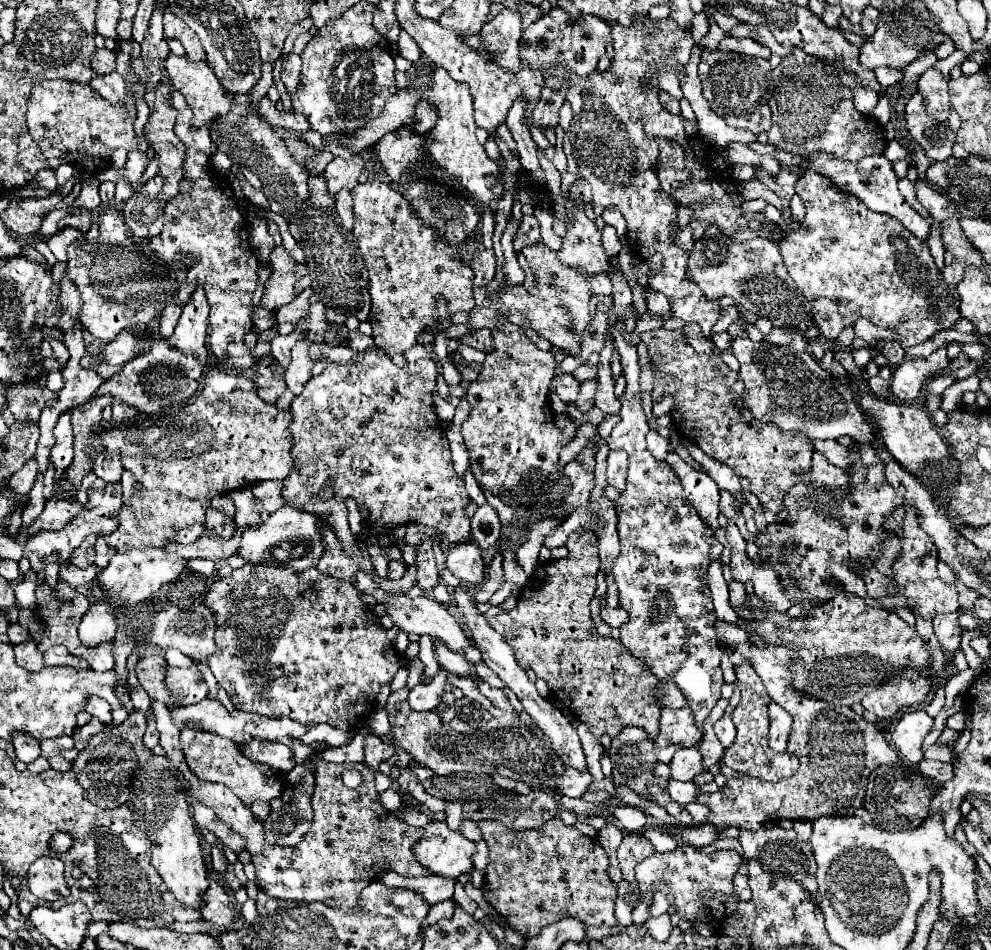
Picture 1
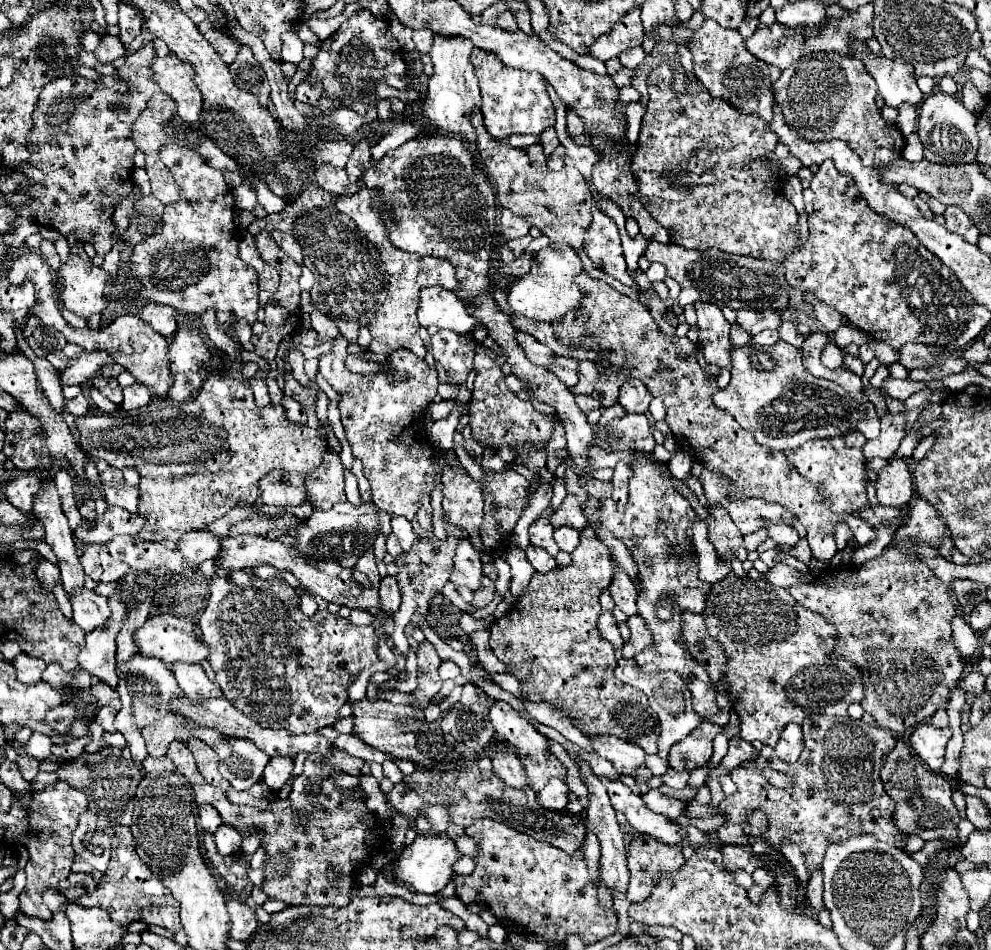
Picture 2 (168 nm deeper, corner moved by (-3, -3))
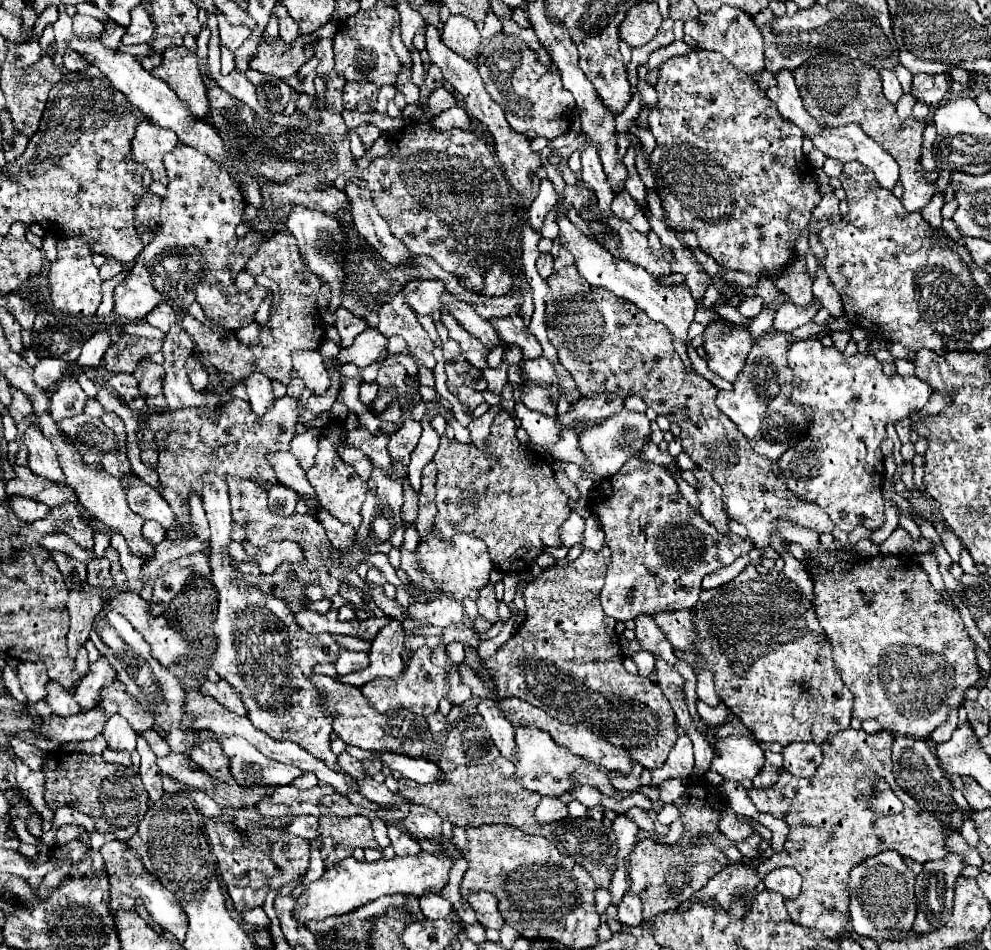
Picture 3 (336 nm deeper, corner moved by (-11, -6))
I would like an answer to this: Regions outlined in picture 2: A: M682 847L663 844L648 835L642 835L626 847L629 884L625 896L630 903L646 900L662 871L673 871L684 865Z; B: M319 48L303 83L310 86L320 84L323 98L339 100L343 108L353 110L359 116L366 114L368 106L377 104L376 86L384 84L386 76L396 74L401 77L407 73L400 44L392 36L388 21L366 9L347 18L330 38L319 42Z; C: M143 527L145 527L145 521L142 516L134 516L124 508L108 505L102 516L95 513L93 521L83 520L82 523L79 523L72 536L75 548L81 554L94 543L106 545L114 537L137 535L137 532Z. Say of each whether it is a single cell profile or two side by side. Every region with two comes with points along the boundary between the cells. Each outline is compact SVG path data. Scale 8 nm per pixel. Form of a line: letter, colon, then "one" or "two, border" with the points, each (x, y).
A: one
B: one
C: one

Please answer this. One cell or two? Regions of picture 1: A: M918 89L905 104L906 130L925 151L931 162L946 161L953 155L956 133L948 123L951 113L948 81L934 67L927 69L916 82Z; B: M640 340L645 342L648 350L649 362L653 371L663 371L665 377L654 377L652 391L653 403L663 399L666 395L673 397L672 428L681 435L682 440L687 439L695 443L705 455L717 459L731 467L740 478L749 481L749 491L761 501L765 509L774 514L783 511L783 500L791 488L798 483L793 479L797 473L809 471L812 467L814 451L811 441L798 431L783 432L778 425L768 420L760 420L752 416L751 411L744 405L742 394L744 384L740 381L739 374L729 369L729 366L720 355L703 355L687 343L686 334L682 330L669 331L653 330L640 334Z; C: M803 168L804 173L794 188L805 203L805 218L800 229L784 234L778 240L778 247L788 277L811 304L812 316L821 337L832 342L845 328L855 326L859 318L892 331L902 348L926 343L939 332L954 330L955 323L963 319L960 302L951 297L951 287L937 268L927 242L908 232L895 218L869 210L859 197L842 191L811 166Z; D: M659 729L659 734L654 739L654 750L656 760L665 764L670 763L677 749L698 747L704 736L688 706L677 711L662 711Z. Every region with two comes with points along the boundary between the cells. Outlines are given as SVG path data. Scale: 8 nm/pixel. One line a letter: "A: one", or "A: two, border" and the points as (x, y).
A: two, border (917, 90), (922, 96), (925, 110), (938, 120), (947, 120)
B: one
C: one
D: two, border (655, 747), (665, 747), (673, 743), (680, 747)

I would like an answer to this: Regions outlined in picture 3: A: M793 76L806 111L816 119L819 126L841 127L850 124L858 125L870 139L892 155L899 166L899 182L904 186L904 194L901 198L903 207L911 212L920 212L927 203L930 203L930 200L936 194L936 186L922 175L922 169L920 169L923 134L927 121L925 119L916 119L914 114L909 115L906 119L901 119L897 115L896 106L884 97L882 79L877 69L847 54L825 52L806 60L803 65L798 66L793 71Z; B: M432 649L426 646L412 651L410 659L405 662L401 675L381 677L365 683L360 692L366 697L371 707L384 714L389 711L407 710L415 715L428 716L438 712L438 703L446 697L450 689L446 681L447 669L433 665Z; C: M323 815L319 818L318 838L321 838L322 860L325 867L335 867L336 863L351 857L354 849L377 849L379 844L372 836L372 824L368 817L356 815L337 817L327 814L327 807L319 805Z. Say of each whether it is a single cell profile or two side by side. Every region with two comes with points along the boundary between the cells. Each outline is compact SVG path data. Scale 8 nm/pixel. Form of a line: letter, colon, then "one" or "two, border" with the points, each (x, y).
A: one
B: one
C: one

